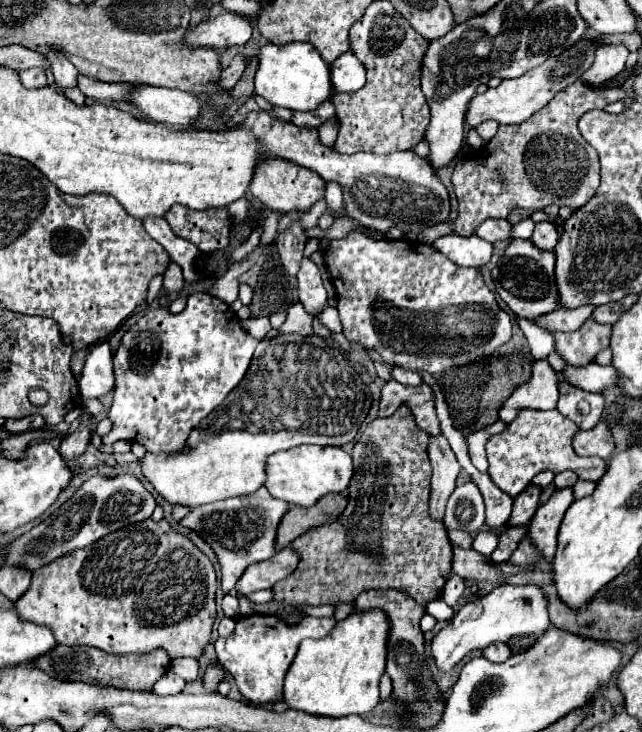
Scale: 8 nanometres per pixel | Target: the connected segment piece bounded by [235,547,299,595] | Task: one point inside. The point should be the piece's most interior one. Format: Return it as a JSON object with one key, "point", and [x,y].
{"point":[264,575]}

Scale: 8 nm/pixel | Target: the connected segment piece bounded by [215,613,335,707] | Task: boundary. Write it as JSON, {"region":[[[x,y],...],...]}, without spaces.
{"region":[[[251,613],[237,619],[237,627],[229,637],[219,637],[215,641],[215,653],[221,665],[233,675],[241,695],[257,707],[273,705],[283,701],[283,679],[291,661],[295,659],[297,647],[305,637],[321,639],[335,625],[335,619],[303,617],[297,625],[287,625],[277,615]]]}

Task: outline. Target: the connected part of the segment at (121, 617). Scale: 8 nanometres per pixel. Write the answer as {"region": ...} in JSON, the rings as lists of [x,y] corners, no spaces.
{"region":[[[151,519],[147,521],[141,521],[137,525],[131,525],[131,527],[125,527],[125,529],[119,529],[103,539],[99,539],[97,543],[85,547],[85,549],[79,549],[79,551],[73,551],[71,555],[65,555],[63,559],[57,559],[53,561],[51,565],[35,571],[33,575],[33,581],[31,581],[31,587],[27,589],[27,593],[15,603],[17,611],[19,611],[19,617],[23,621],[31,621],[31,623],[39,623],[39,625],[47,625],[53,629],[55,637],[59,643],[63,645],[91,645],[91,647],[97,647],[97,649],[103,649],[107,651],[109,655],[129,655],[129,653],[151,653],[155,649],[165,649],[167,655],[171,655],[171,659],[177,659],[177,657],[199,657],[201,651],[205,649],[209,637],[211,637],[211,627],[213,627],[213,621],[215,621],[215,591],[217,591],[217,579],[215,579],[215,569],[211,565],[211,561],[181,533],[175,533],[167,521],[163,523],[155,523]]]}

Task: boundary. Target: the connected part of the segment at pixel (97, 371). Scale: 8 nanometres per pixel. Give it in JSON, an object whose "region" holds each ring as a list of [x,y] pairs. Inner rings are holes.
{"region":[[[103,341],[95,345],[87,355],[79,379],[79,389],[83,397],[103,397],[113,389],[113,385],[115,385],[115,375],[111,363],[111,349],[109,343]]]}

